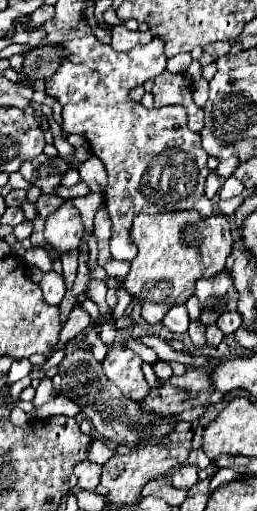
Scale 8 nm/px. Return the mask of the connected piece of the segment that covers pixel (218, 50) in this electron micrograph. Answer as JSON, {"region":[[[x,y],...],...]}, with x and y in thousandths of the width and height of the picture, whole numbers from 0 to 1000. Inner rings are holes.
{"region":[[[848,80],[848,84],[817,84],[817,88],[802,88],[802,92],[794,92],[794,100],[802,100],[802,104],[817,104],[833,115],[848,115],[848,112],[864,112],[864,108],[895,104],[895,92],[903,92],[903,84],[895,84],[895,80]]]}

